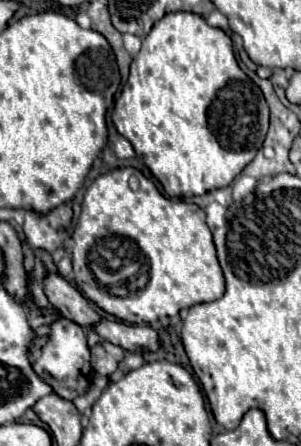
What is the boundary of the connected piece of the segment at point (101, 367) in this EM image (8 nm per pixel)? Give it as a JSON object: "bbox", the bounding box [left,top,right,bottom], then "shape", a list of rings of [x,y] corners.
{"bbox":[92,346,124,376],"shape":[[[94,346],[92,348],[92,368],[96,376],[112,376],[124,358],[120,346]]]}

